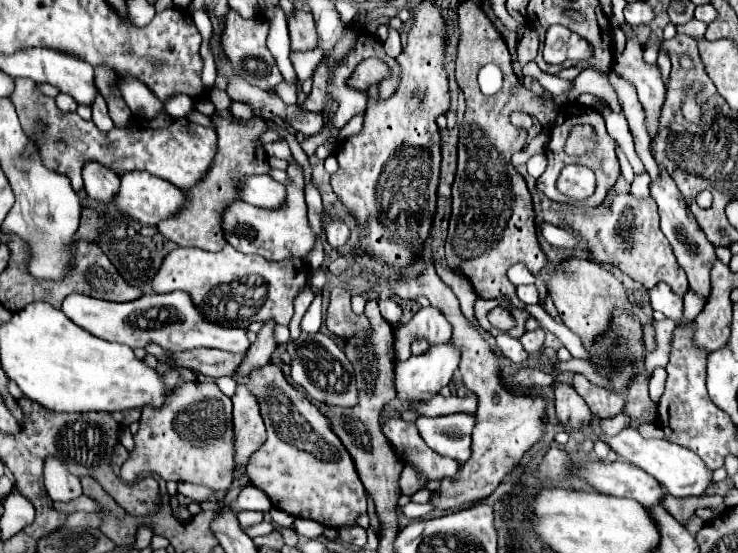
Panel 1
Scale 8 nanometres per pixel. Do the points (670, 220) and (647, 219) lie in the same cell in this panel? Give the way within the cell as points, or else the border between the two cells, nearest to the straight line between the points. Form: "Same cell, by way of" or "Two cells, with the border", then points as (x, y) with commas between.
Two cells, with the border (650, 198), (653, 198), (658, 205), (661, 231), (669, 240), (679, 267), (686, 273), (688, 290)

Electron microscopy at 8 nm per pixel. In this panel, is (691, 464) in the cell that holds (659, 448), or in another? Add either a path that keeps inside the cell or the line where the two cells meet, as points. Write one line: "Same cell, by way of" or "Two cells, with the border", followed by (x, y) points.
Same cell, by way of (673, 465)

